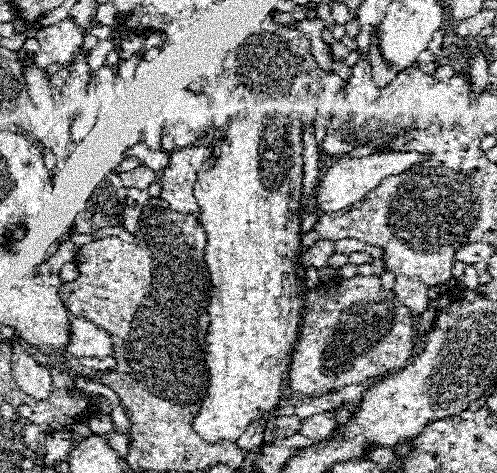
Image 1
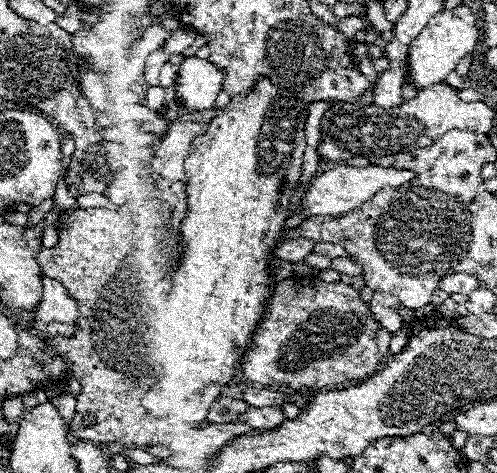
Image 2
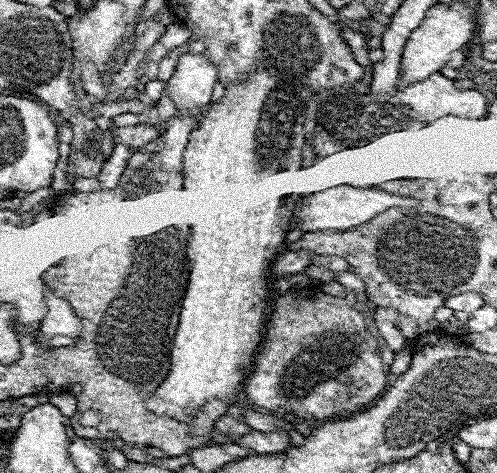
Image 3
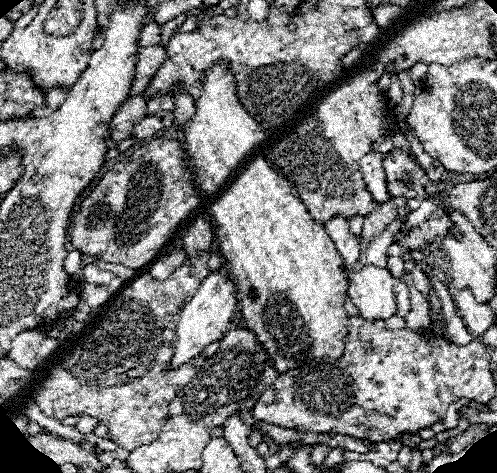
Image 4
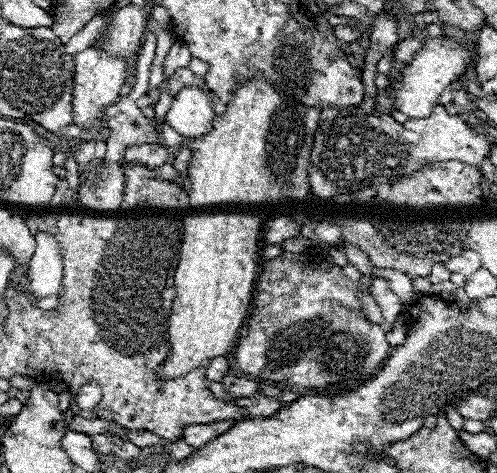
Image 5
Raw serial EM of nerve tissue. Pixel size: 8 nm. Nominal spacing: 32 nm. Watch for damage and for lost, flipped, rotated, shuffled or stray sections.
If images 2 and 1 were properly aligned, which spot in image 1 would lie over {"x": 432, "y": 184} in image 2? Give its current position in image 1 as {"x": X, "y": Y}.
{"x": 434, "y": 162}

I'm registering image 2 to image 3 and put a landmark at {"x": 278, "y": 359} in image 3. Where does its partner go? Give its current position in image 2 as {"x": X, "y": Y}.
{"x": 274, "y": 338}

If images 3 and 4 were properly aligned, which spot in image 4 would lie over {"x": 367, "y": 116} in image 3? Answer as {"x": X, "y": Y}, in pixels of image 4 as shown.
{"x": 219, "y": 388}

